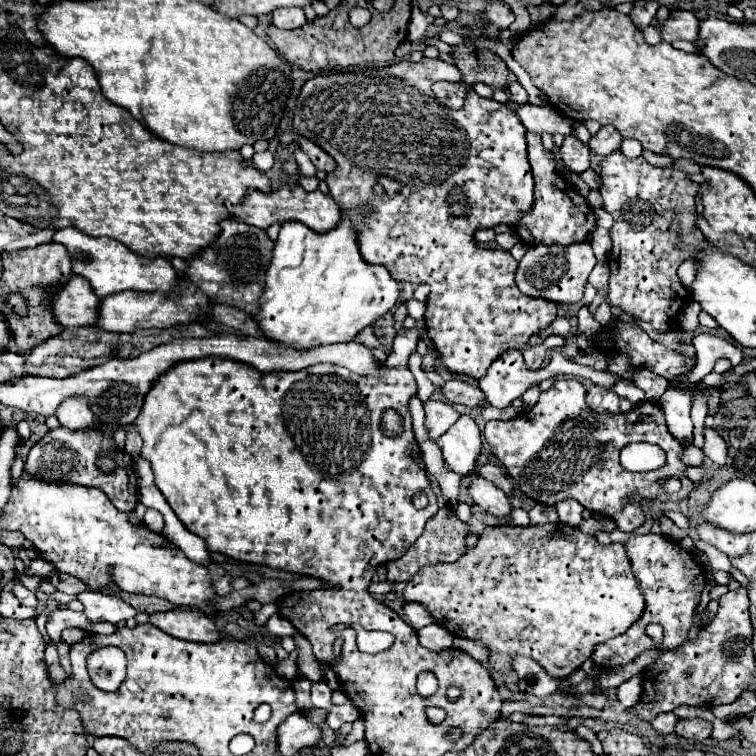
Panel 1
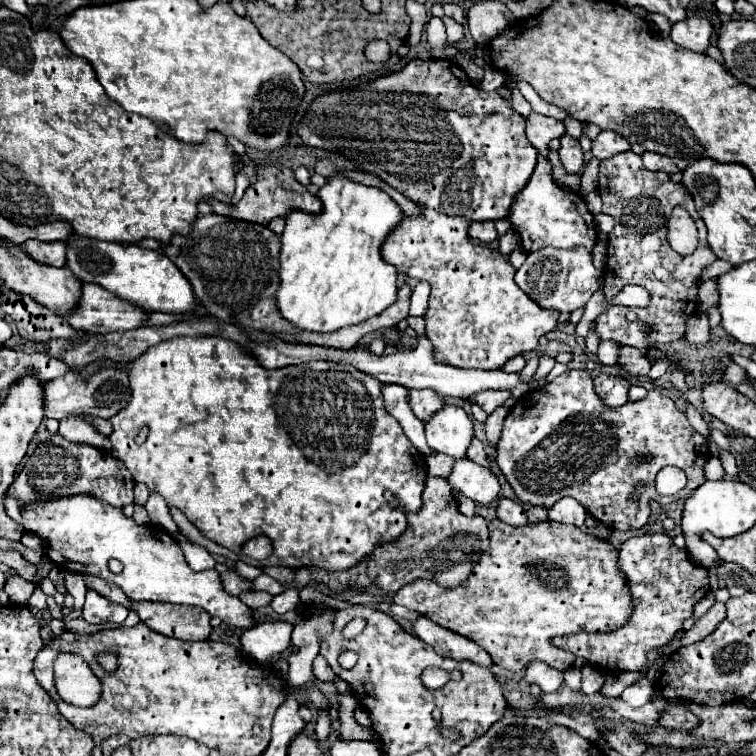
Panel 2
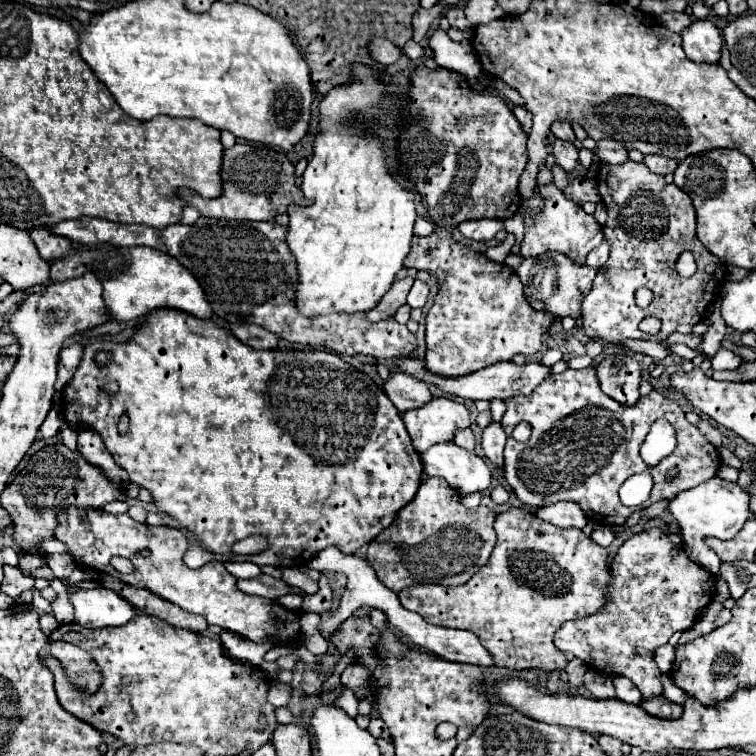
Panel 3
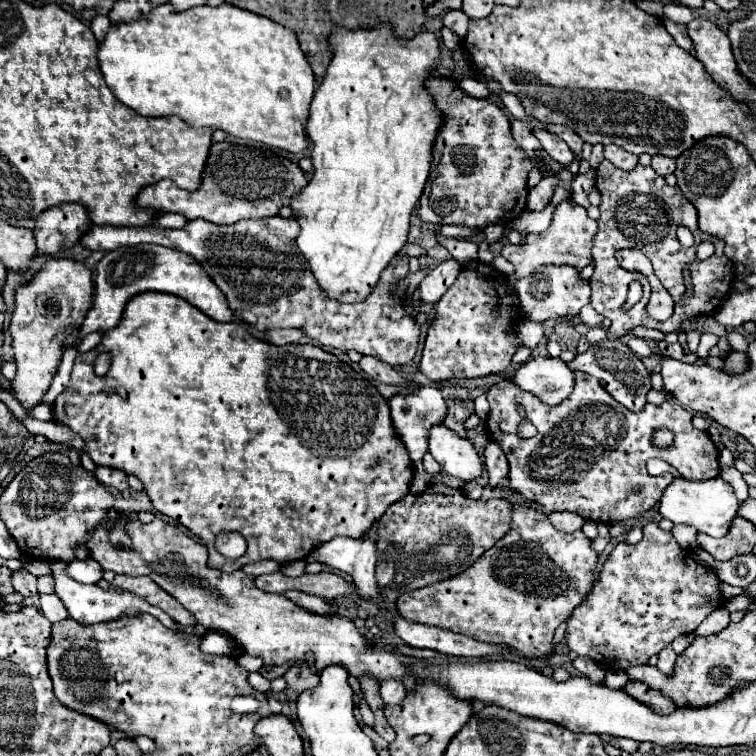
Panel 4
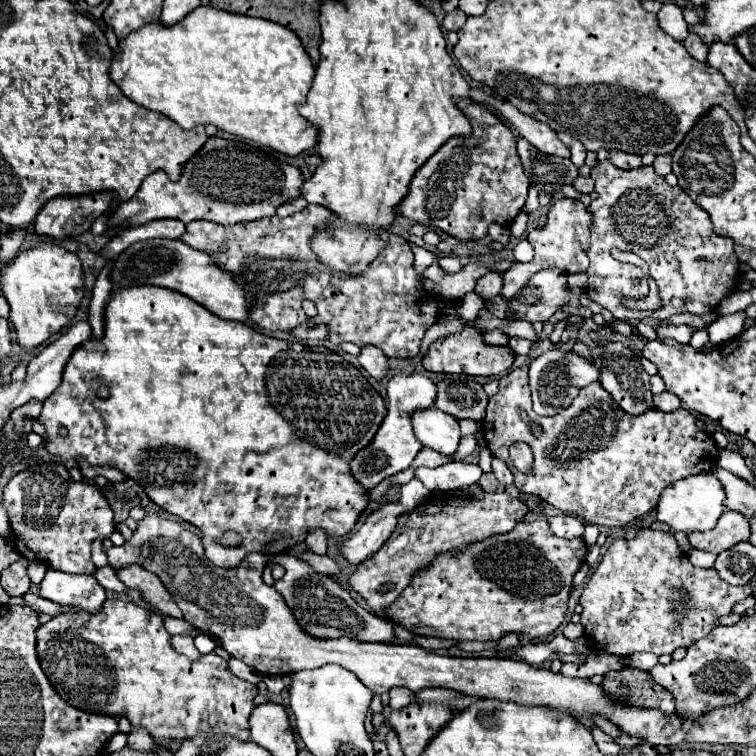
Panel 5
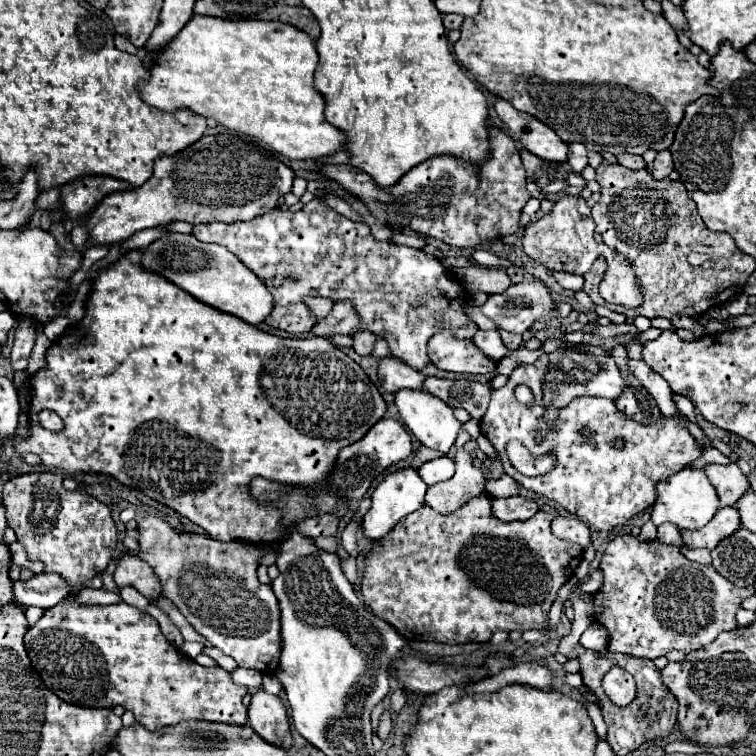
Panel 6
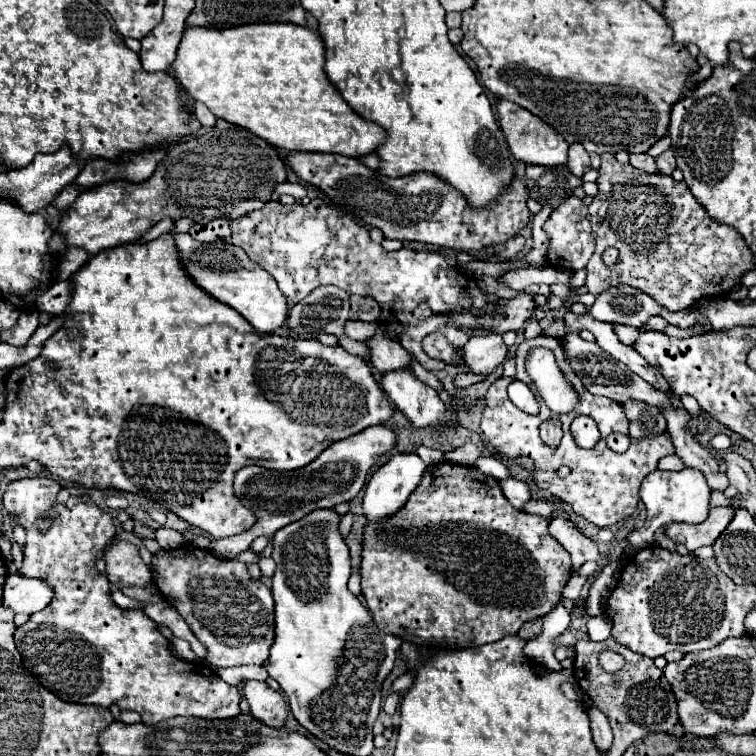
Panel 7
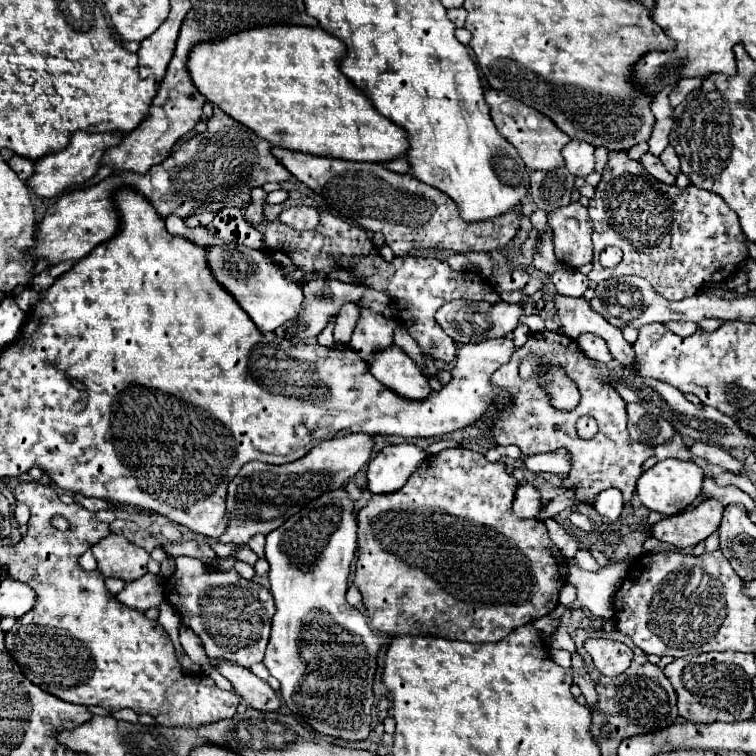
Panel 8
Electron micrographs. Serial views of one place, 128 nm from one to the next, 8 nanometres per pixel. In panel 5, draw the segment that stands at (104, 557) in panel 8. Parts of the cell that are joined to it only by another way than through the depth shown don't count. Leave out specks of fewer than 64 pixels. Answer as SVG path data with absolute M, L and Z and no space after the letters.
M130 564L130 566L118 570L118 578L128 588L136 588L154 610L158 610L166 616L182 618L180 608L176 606L176 602L172 600L172 596L168 594L168 590L164 588L164 584L160 582L160 578L154 572L148 572L140 564Z

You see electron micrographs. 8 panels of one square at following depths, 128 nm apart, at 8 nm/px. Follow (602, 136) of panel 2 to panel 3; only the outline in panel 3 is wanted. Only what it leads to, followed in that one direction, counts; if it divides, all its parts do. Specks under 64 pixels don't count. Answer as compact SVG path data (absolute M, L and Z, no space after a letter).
M612 140L598 142L598 158L606 164L624 164L628 160L628 150L622 144L614 144Z

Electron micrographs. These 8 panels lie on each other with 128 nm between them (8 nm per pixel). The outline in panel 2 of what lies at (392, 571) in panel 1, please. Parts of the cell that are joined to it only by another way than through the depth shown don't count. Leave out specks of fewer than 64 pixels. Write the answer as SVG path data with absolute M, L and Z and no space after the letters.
M428 476L422 494L422 508L408 514L408 528L396 540L378 544L368 556L368 576L388 596L416 580L434 580L438 586L452 590L472 574L472 568L488 546L488 522L482 516L464 516L458 510L446 478Z

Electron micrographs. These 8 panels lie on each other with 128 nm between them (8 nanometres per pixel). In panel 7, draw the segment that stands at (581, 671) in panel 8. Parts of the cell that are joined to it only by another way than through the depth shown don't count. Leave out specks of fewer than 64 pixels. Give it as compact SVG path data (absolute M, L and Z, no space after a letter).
M588 702L586 708L588 708L590 722L592 722L594 742L596 742L598 750L604 754L604 750L610 748L610 744L612 744L612 728L610 728L610 724L608 724L608 718L594 706L594 702Z

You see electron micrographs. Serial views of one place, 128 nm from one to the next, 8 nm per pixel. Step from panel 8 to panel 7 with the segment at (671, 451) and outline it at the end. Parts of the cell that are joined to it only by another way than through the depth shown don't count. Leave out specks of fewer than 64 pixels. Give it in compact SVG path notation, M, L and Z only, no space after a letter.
M670 408L670 412L662 412L664 418L668 420L668 434L672 438L676 456L692 468L698 468L704 472L708 486L712 490L726 490L728 488L728 480L726 474L718 472L718 462L716 458L712 458L710 450L706 446L702 446L696 436L686 428L686 416L688 414L676 414L674 408Z

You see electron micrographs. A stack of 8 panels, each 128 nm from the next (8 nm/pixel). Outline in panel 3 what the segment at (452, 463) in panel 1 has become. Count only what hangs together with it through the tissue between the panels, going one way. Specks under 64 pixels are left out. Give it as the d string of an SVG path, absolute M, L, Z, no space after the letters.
M444 396L432 398L422 408L402 412L402 420L420 454L438 442L452 440L456 428L468 428L472 424L466 406Z

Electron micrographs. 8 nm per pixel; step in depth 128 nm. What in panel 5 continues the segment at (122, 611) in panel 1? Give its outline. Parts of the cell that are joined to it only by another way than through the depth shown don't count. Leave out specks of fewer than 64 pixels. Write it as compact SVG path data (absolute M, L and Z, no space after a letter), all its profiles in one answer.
M50 568L40 584L40 596L58 604L78 604L80 610L96 612L106 600L106 590L94 576L69 574Z

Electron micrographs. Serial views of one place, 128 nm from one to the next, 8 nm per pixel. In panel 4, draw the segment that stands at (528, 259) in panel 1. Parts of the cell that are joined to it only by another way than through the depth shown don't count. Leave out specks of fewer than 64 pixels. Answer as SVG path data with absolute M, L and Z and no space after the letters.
M558 266L558 268L540 268L534 276L526 276L526 280L518 280L516 292L520 298L520 308L526 320L544 322L550 318L572 316L578 314L582 306L590 304L590 286L586 280L578 278L578 270Z

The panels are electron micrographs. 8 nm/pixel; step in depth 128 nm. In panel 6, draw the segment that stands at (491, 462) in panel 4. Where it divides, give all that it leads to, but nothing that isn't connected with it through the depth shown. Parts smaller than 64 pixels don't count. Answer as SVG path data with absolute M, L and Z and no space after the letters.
M502 476L494 482L486 482L486 492L496 496L496 498L510 498L510 496L518 496L518 484L514 478L510 476Z

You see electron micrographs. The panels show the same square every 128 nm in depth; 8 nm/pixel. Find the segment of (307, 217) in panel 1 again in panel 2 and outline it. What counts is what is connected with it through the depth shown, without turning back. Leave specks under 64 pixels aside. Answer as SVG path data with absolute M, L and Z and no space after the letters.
M260 164L258 174L256 174L256 182L246 188L246 192L238 204L230 206L230 216L240 218L240 220L248 220L248 222L258 222L258 224L266 226L272 218L286 216L294 208L316 214L322 210L322 202L314 194L310 194L302 184L298 184L298 192L296 192L296 178L294 178L292 170L288 170L288 168L280 170L280 168L270 166L270 164Z

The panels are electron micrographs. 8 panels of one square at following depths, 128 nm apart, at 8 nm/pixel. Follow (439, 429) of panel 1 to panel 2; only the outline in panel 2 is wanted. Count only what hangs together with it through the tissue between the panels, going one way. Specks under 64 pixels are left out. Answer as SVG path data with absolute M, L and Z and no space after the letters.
M408 390L408 404L420 420L428 420L430 412L438 412L444 406L444 400L430 390Z

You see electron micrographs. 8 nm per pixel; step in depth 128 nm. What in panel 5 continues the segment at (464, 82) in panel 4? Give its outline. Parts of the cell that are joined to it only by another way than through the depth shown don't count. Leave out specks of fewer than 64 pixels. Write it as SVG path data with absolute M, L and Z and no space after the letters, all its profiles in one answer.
M471 87L470 97L473 101L478 103L488 103L494 106L508 122L510 126L520 134L524 136L534 148L538 148L540 152L544 154L550 154L550 156L560 156L560 158L570 158L570 150L560 142L560 138L556 136L556 132L548 126L548 124L542 124L526 114L522 114L518 108L514 108L510 102L506 100L498 100L492 95L487 95L480 89Z

